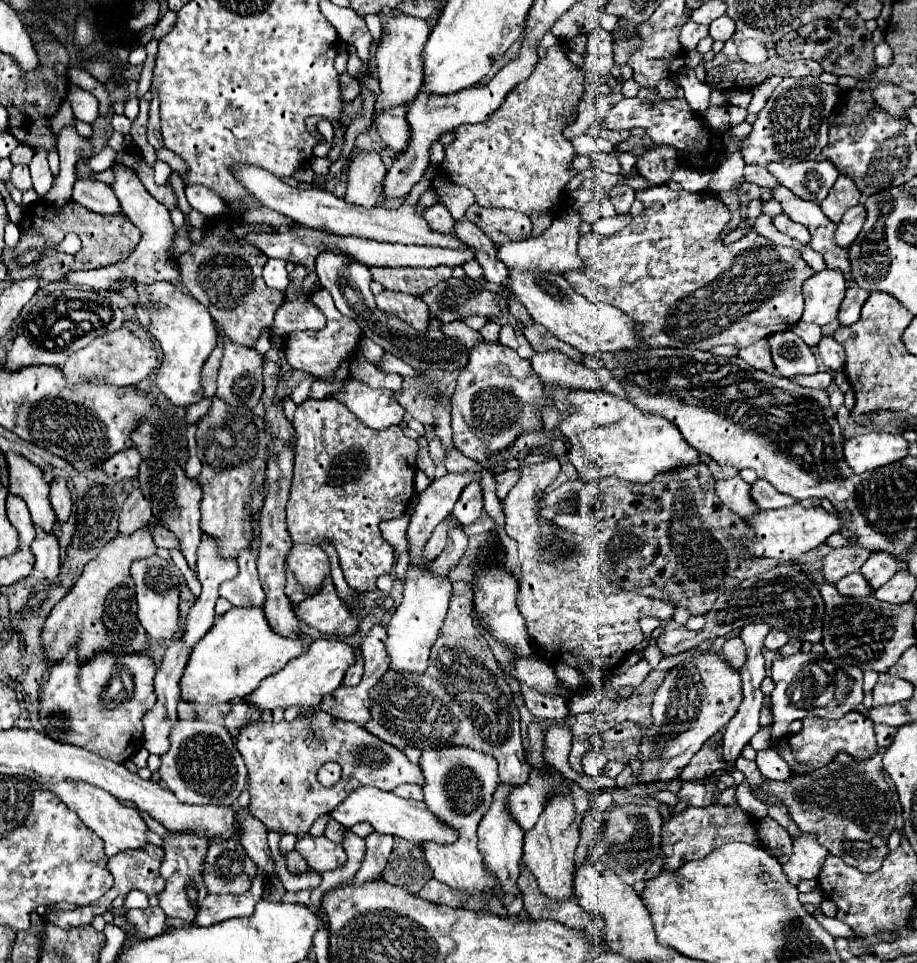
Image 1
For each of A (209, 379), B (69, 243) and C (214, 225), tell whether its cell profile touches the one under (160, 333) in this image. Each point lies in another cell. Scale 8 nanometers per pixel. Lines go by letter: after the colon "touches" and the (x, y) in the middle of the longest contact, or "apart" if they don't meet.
A: touches (204, 363)
B: apart
C: touches (201, 303)

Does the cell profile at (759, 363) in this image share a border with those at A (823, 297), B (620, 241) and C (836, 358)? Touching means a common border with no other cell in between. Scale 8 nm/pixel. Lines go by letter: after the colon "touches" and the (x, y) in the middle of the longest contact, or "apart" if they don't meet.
A: apart
B: touches (751, 344)
C: apart

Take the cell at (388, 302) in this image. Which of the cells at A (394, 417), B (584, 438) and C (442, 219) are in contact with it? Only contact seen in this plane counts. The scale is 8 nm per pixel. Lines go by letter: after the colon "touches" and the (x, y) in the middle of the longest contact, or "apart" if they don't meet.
A: apart
B: apart
C: apart

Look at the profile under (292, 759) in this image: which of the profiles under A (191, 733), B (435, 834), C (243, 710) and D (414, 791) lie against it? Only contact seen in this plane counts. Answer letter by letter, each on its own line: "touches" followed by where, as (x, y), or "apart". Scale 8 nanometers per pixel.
A: touches (242, 758)
B: touches (360, 787)
C: touches (251, 723)
D: touches (407, 783)

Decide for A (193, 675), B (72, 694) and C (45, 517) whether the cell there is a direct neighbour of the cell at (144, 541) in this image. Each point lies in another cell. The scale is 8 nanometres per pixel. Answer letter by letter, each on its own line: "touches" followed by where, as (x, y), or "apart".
A: apart
B: touches (113, 652)
C: apart

